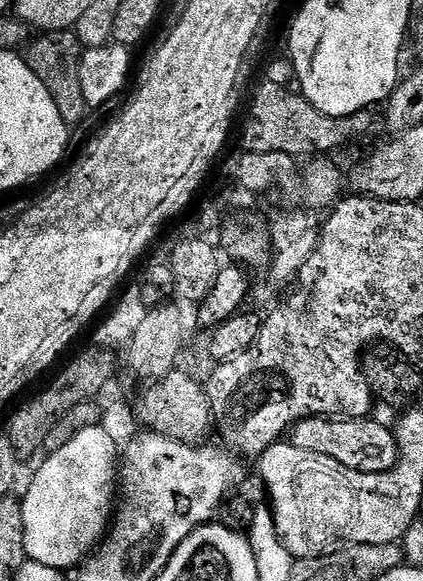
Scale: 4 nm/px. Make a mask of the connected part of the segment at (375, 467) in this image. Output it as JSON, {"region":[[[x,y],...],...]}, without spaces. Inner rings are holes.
{"region":[[[306,417],[304,421],[291,426],[289,441],[301,447],[301,451],[317,451],[317,455],[329,455],[329,459],[337,459],[337,463],[341,463],[341,467],[349,467],[349,471],[384,473],[399,462],[399,448],[394,432],[367,417]]]}

